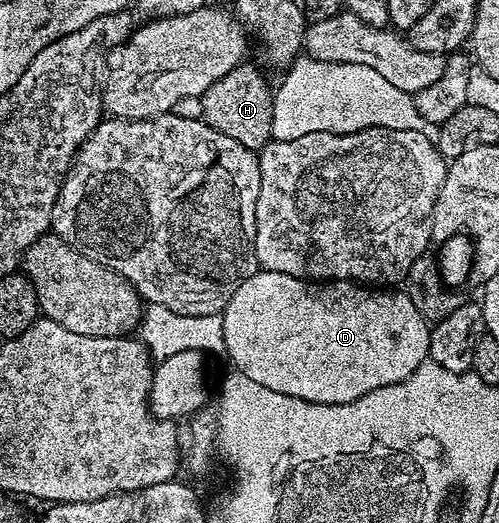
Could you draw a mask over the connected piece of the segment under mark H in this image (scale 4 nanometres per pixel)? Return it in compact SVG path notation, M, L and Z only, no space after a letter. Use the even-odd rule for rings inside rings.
M245 60L240 65L230 68L220 80L214 80L210 88L198 99L199 113L210 128L222 132L222 136L230 136L230 140L238 140L246 148L257 152L264 145L273 141L271 132L271 114L274 90L268 87L264 79L265 71L259 65L251 66L251 61Z

